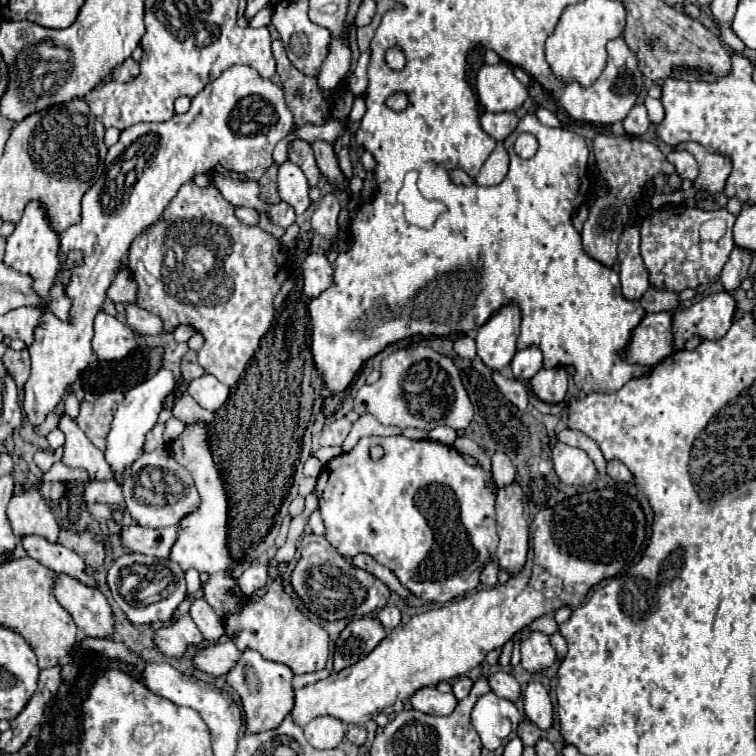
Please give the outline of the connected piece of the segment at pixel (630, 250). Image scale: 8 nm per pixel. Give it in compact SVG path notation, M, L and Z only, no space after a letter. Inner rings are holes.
M629 224L621 238L619 238L619 276L621 276L621 288L623 296L629 300L639 300L645 290L651 286L649 284L649 272L643 264L641 252L639 252L639 224Z

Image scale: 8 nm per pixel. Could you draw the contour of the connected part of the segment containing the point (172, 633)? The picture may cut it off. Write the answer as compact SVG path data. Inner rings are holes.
M189 614L179 616L171 626L159 628L154 636L154 643L165 656L171 658L183 658L189 650L189 646L199 644L199 628L191 620ZM161 640L161 644L160 644Z

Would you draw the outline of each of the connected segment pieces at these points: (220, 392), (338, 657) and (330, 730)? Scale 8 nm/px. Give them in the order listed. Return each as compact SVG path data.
M207 374L207 376L201 376L197 380L193 380L187 388L187 392L193 396L193 400L209 410L209 412L215 412L229 396L229 388L225 384L221 384L215 376Z
M361 616L351 620L337 638L335 646L335 672L353 666L357 660L365 658L383 638L387 636L383 624L373 616Z
M319 716L305 726L305 738L315 748L335 748L345 738L345 724L333 716Z

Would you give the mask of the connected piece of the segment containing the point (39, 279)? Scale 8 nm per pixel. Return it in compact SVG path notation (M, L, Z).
M33 200L27 204L23 218L15 226L15 232L7 238L7 250L5 250L5 264L33 278L33 290L39 296L45 296L45 292L51 288L61 264L59 258L59 234L51 228L47 218L47 208L43 202Z

